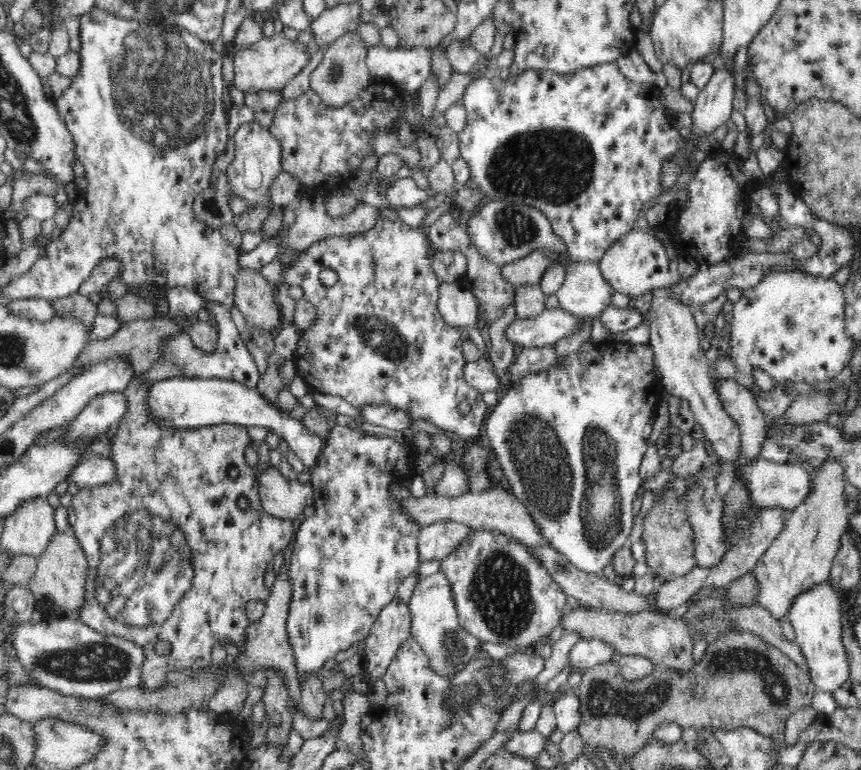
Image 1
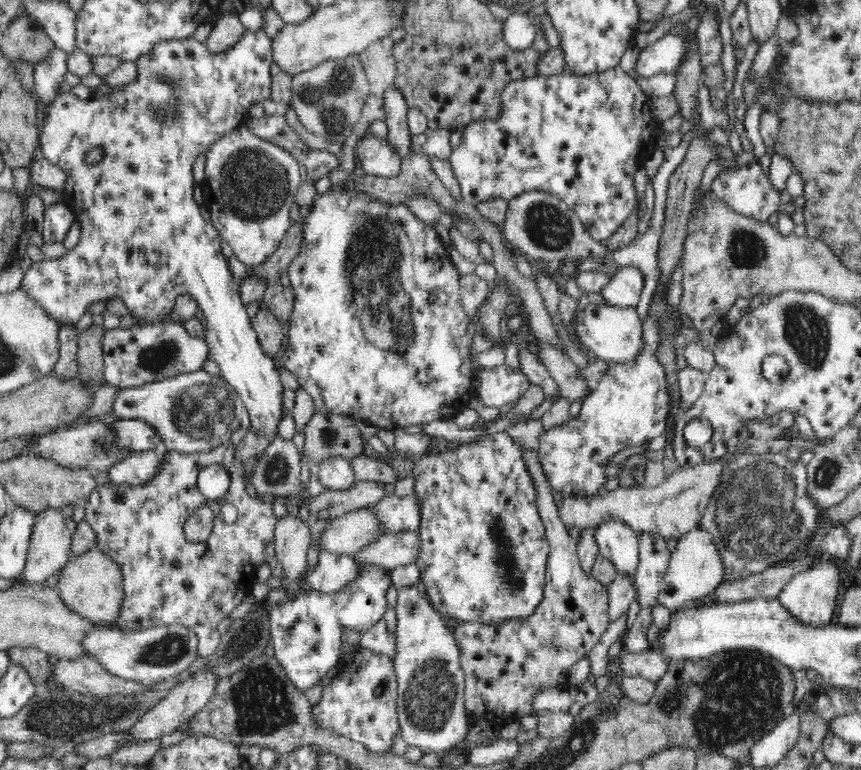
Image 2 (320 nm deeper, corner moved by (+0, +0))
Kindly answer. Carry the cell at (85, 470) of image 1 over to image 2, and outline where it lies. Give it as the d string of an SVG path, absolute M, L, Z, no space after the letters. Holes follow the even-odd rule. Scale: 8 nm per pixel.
M159 450L130 453L122 462L116 462L110 470L106 470L112 484L140 485L148 482L160 466Z

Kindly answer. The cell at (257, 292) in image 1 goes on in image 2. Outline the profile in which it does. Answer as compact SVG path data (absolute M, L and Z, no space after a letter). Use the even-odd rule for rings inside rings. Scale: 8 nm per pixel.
M261 306L251 318L251 323L252 328L256 331L262 350L268 357L277 359L281 352L282 338L284 338L281 321L267 308Z

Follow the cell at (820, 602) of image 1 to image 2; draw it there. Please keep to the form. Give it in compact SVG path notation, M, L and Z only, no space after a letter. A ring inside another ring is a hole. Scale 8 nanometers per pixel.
M808 568L800 574L796 574L784 588L780 590L777 596L782 606L796 620L810 626L826 626L830 625L834 618L834 610L836 610L836 598L838 598L838 588L840 588L840 576L838 576L838 568Z

